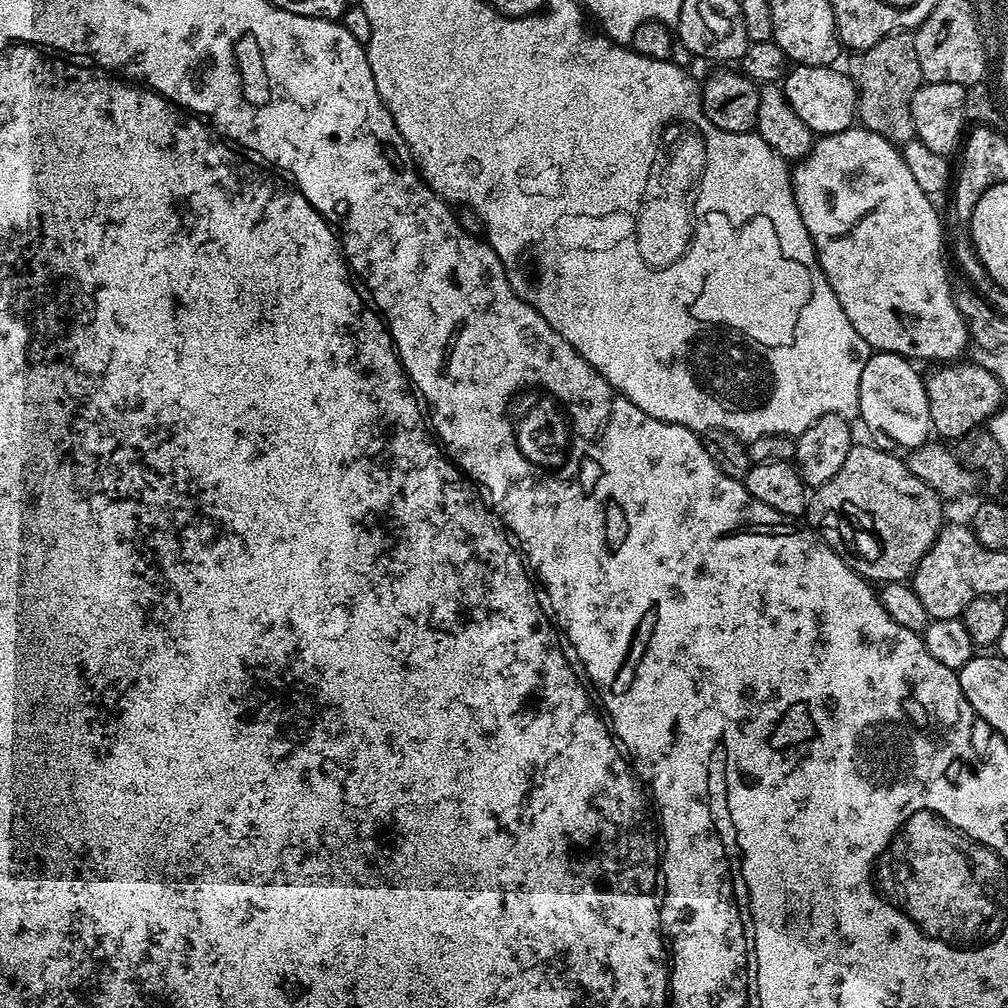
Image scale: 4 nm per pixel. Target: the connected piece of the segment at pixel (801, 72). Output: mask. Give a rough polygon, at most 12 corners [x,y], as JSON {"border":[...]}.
{"border":[[798,64],[782,81],[794,114],[829,136],[858,120],[856,84]]}

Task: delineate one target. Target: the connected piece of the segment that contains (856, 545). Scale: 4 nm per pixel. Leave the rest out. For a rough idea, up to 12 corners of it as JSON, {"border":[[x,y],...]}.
{"border":[[853,443],[806,524],[869,582],[904,582],[946,523],[901,457]]}

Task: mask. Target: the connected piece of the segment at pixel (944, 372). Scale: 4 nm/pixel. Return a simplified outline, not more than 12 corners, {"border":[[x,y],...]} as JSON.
{"border":[[941,363],[924,381],[931,431],[959,441],[1006,400],[990,370]]}

